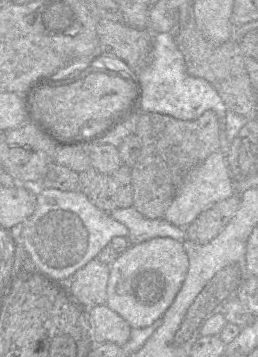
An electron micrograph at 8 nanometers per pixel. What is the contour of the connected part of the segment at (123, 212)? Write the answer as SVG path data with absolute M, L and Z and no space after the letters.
M134 207L116 209L109 215L128 228L130 245L157 237L169 237L181 242L186 239L185 228L176 227L164 219L146 218Z

